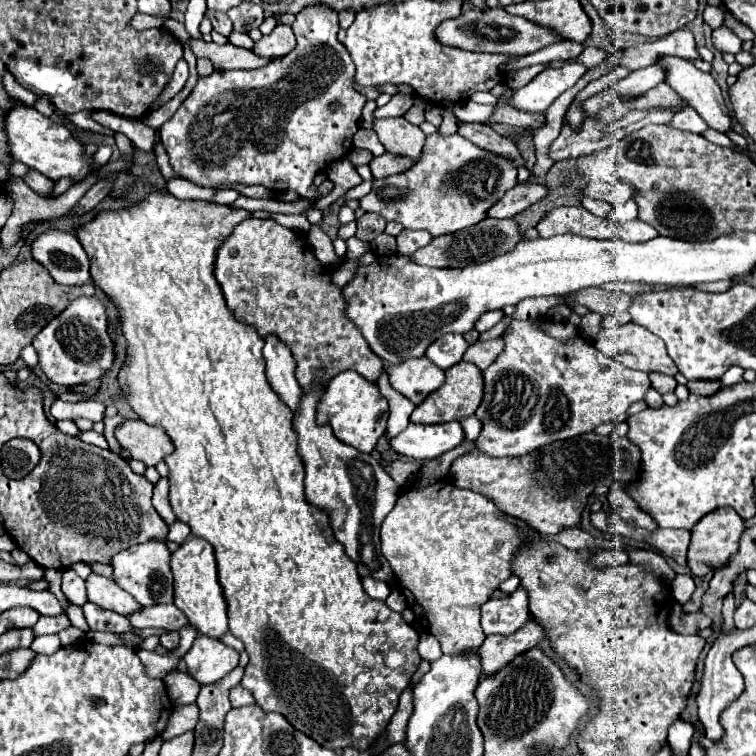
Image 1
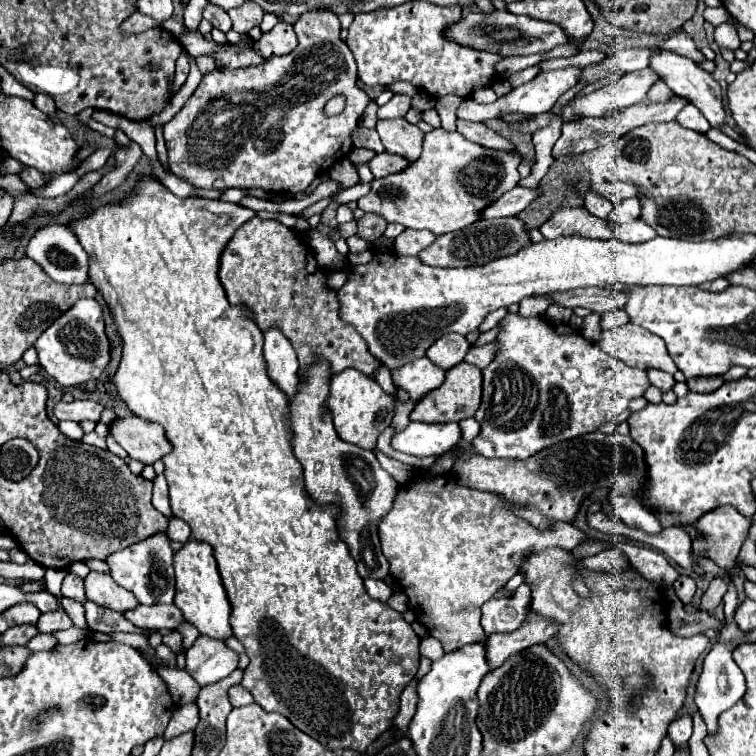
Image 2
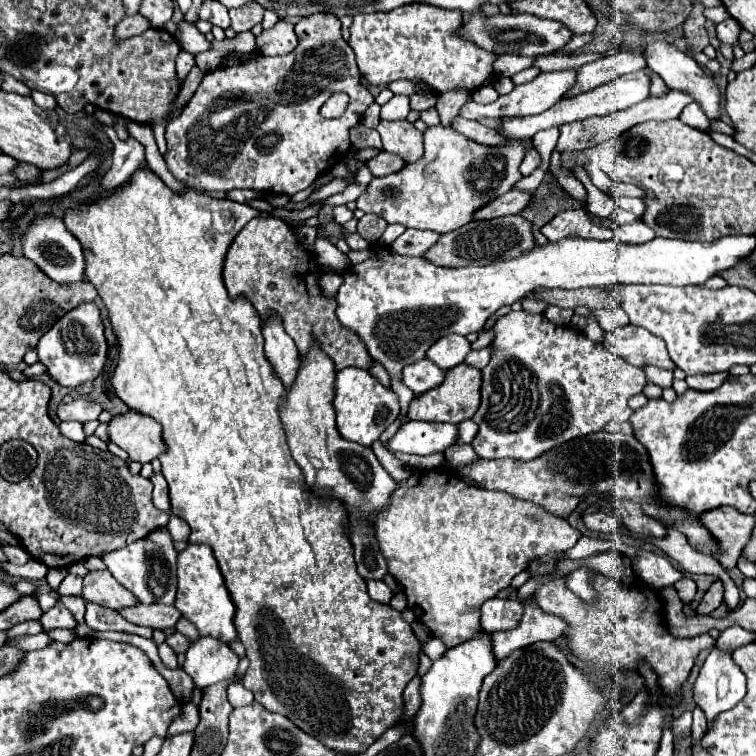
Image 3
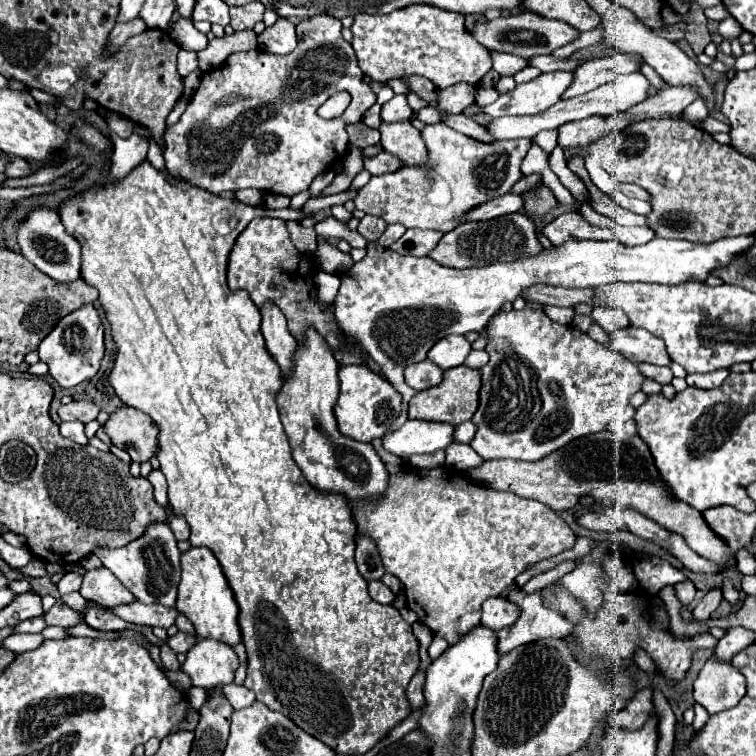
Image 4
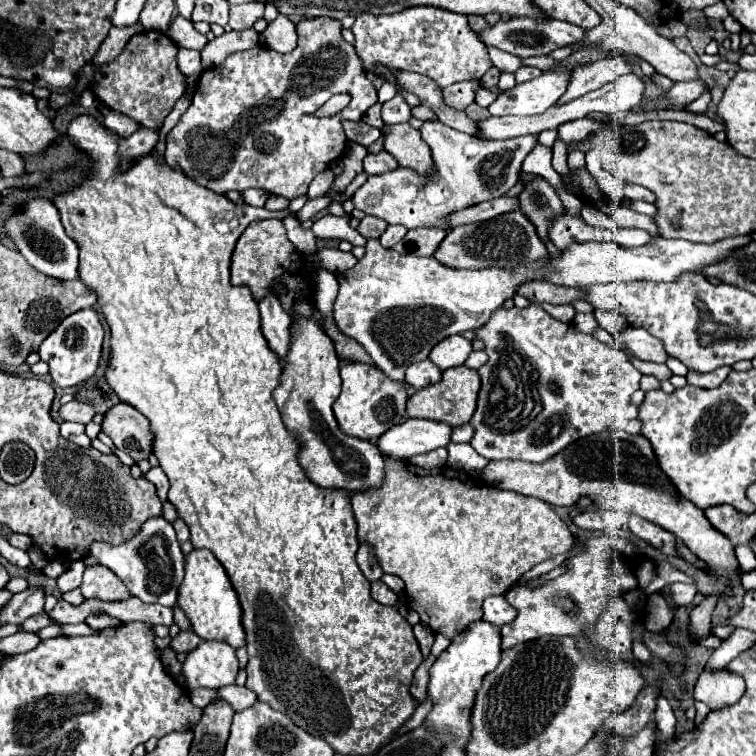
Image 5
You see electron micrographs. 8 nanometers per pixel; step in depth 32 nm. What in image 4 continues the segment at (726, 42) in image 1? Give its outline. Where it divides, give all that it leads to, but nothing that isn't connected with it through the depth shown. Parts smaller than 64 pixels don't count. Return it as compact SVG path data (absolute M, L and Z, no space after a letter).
M728 16L726 20L720 22L720 34L726 40L732 40L732 38L736 38L736 36L742 34L742 28L740 28L740 24L736 24L736 20L732 20L732 16Z

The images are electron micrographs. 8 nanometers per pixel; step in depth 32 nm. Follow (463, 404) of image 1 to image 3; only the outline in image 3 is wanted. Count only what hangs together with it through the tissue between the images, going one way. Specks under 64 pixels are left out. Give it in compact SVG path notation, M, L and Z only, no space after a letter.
M460 364L452 370L446 372L446 378L440 386L418 394L410 402L408 418L410 420L426 420L426 422L450 422L450 424L460 424L468 418L472 418L478 410L480 404L480 384L482 384L482 374L478 368L472 368L468 364Z

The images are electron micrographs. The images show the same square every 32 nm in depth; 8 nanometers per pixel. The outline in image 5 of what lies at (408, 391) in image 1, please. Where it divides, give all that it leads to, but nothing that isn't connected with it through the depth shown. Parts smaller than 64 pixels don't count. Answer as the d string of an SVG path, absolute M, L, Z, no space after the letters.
M422 360L422 362L416 362L408 368L406 382L418 390L418 388L424 388L428 384L438 382L440 374L442 374L442 370L432 360Z

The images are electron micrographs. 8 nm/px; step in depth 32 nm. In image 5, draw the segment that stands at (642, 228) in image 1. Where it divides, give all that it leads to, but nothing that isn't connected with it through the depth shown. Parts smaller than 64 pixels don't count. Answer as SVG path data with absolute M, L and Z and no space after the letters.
M614 228L614 230L618 230L614 242L618 242L624 248L644 246L650 240L650 234L646 230L640 230L640 228Z

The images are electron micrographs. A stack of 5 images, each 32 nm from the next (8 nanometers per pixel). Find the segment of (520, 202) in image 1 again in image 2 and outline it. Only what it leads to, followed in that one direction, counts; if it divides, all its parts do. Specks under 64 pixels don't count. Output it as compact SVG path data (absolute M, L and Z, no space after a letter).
M512 188L508 194L500 196L494 204L486 206L480 212L480 218L504 218L504 216L516 216L520 214L534 198L538 196L538 190L528 190L528 188Z

